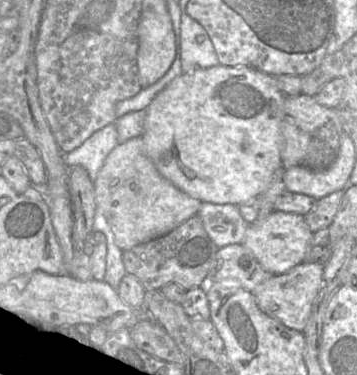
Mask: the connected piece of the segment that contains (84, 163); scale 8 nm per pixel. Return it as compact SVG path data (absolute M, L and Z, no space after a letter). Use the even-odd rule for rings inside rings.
M107 124L95 131L80 146L63 154L65 165L83 167L94 182L106 157L119 143L116 126Z

